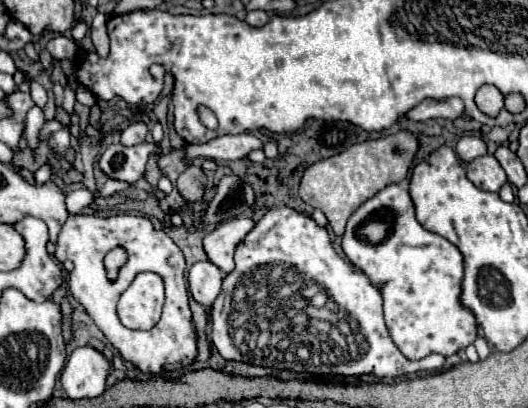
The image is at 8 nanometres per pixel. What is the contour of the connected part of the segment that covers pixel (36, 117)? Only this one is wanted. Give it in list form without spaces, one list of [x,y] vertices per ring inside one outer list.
[[[34,105],[34,107],[26,113],[26,137],[28,137],[28,147],[30,147],[30,149],[36,149],[36,147],[38,147],[38,131],[42,129],[44,123],[46,123],[46,119],[44,119],[42,109]]]

